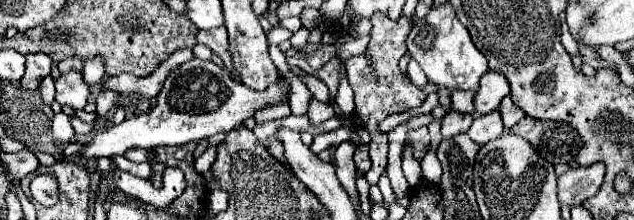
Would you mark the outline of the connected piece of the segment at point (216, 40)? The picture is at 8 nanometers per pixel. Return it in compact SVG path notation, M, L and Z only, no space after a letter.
M225 26L213 29L211 32L198 29L196 39L198 43L207 45L218 55L222 59L225 67L228 68L227 71L231 72L237 80L241 81L232 64L232 56L229 52L228 33Z

